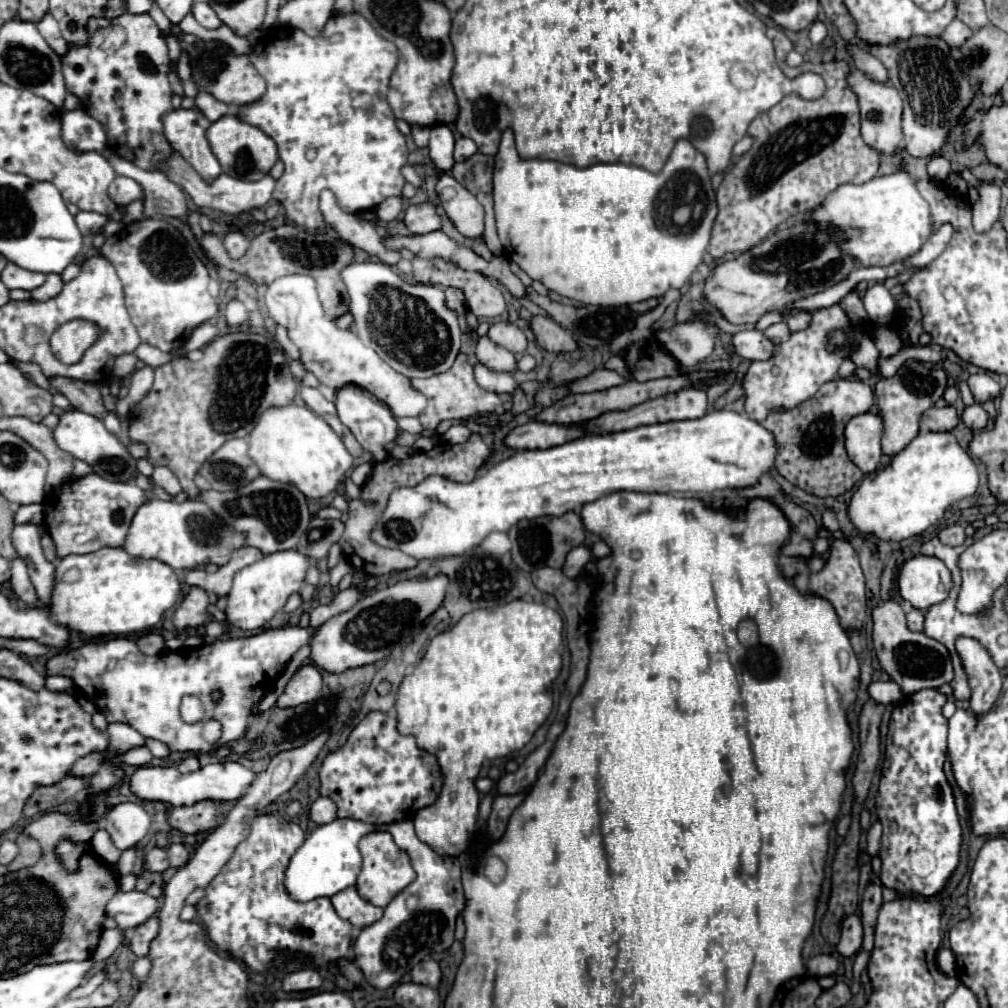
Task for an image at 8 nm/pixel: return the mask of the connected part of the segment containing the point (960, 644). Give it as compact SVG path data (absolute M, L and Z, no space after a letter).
M960 638L956 642L956 650L970 678L970 708L974 716L984 716L984 712L992 708L1002 692L1002 674L976 640Z

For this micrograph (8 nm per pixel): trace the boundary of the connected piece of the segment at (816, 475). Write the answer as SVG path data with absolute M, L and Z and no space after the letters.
M836 378L826 382L816 396L796 406L794 410L772 410L764 426L774 432L778 440L776 470L788 482L796 484L808 494L826 498L848 492L856 482L864 478L864 472L848 458L844 448L844 426L850 418L864 414L874 404L872 388L858 378Z

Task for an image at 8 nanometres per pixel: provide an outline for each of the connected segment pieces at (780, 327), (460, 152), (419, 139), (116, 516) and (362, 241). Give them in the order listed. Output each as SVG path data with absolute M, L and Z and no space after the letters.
M786 322L772 324L768 330L764 330L764 334L766 334L772 342L776 342L776 344L782 344L784 340L788 340L788 338L792 336L792 332L790 332L790 328L788 328Z
M458 138L456 140L456 148L454 148L454 160L456 162L466 160L466 158L470 158L476 152L478 152L478 148L476 148L476 144L470 138Z
M412 124L412 138L414 138L416 146L420 146L420 148L428 146L428 134L430 134L430 128L424 128L424 126L418 126L418 124Z
M88 474L52 490L44 504L44 522L56 544L56 556L64 558L68 554L90 554L104 546L122 546L136 510L146 504L146 494L134 482L120 484L104 480L98 474Z
M324 190L320 194L320 212L324 216L324 222L332 230L336 230L338 236L342 240L346 240L348 244L352 244L354 248L362 248L370 256L378 256L386 264L392 264L392 262L398 262L400 260L400 254L398 252L388 250L382 244L376 228L368 220L362 220L356 214L344 212L338 206L336 196L332 192L328 192L328 190Z

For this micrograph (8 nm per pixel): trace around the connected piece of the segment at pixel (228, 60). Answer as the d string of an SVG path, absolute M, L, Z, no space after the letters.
M198 40L188 48L190 52L190 64L192 64L192 76L198 82L200 90L210 92L216 100L232 106L244 106L260 100L266 92L264 78L256 72L248 56L236 56L230 48L226 48L220 42L202 42Z

